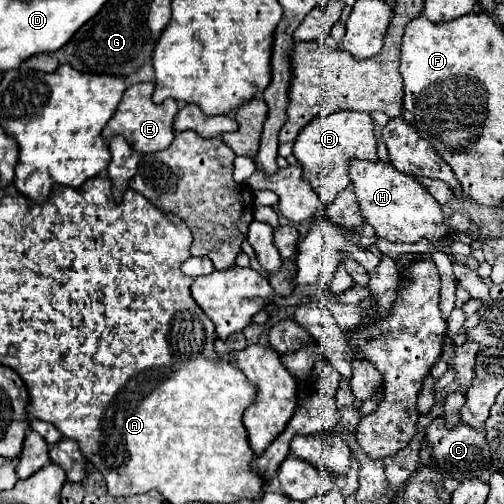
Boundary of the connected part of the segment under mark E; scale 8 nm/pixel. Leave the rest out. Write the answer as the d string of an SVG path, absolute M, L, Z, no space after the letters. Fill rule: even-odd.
M143 82L143 84L133 84L123 92L123 98L115 110L115 114L111 116L111 120L105 124L101 136L105 140L113 138L113 136L125 136L125 140L141 154L147 152L157 152L167 148L167 144L173 142L173 118L179 110L175 100L165 100L163 104L155 104L151 102L151 94L153 94L155 82Z

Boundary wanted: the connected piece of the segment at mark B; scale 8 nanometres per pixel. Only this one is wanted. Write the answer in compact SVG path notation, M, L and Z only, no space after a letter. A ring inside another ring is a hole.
M333 112L329 116L321 116L309 120L307 126L299 132L293 142L293 156L303 168L303 178L313 186L319 200L329 206L337 194L349 186L349 160L377 160L377 142L373 136L373 120L365 112Z

